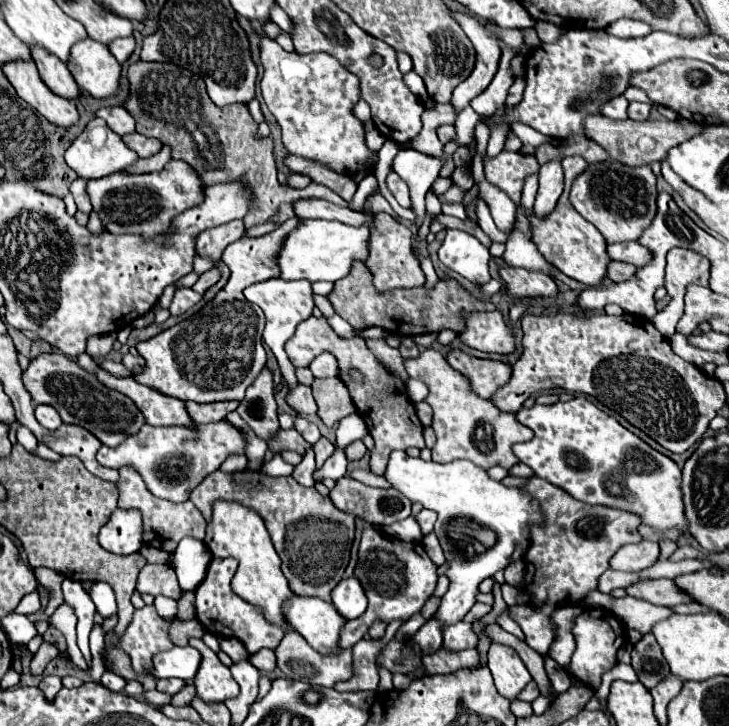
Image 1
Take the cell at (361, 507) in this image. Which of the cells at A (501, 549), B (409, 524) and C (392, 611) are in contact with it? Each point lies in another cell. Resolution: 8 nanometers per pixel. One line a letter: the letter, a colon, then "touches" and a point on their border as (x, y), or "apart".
A: touches (402, 494)
B: touches (397, 521)
C: touches (376, 526)

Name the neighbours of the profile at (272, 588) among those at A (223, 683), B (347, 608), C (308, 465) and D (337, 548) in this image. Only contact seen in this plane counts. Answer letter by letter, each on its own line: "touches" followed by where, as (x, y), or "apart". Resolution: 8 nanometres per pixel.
A: apart
B: apart
C: apart
D: touches (267, 532)

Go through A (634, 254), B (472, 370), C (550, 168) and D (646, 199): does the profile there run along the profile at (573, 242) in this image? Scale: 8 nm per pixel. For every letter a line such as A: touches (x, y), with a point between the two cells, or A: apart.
A: touches (607, 252)
B: apart
C: touches (557, 199)
D: touches (581, 214)

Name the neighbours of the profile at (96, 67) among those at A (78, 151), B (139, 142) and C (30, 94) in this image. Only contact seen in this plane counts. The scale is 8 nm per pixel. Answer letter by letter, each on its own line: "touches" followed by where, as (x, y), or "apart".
A: apart
B: apart
C: apart

